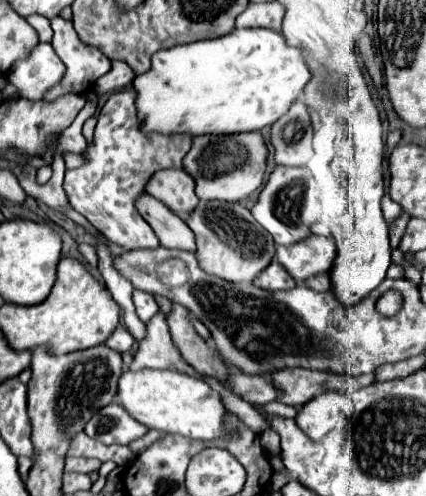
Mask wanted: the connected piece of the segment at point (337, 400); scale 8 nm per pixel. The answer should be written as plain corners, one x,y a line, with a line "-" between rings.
327,391
307,401
307,405
299,407
295,421
313,441
319,441
337,425
339,419
353,415
353,411
355,403
351,395
339,391

